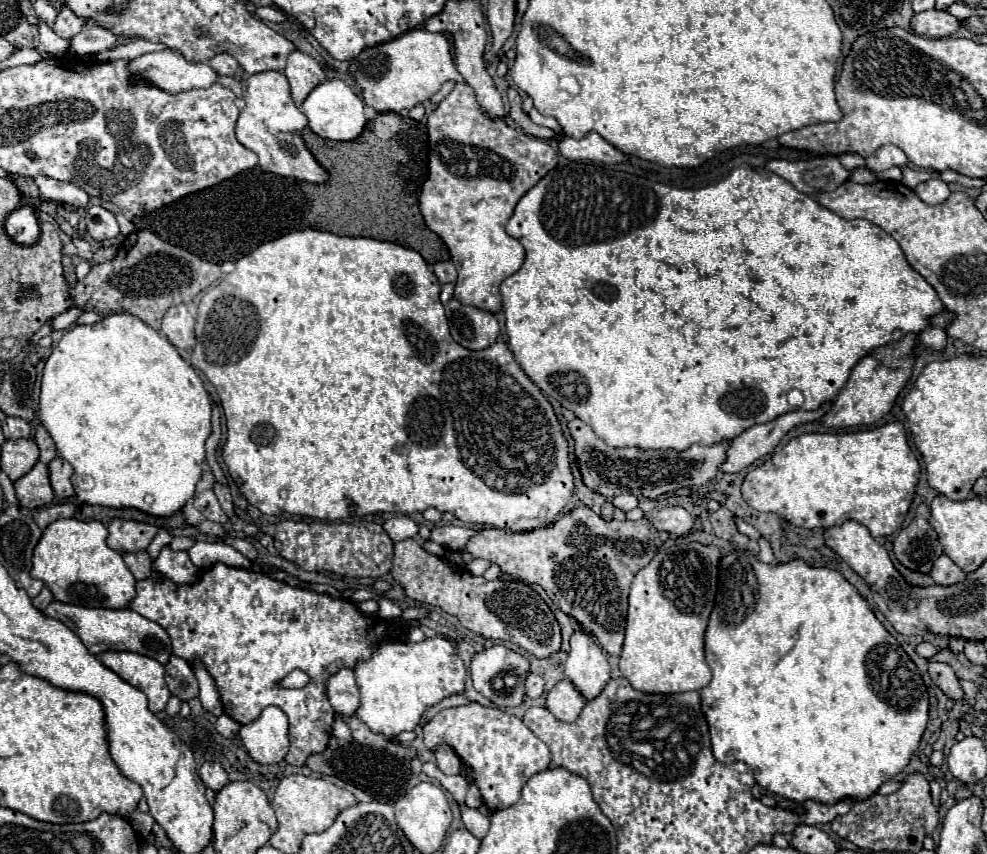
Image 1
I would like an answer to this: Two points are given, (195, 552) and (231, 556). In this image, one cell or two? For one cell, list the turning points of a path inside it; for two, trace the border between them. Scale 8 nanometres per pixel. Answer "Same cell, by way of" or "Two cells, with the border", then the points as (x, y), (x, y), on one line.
Same cell, by way of (220, 550)

